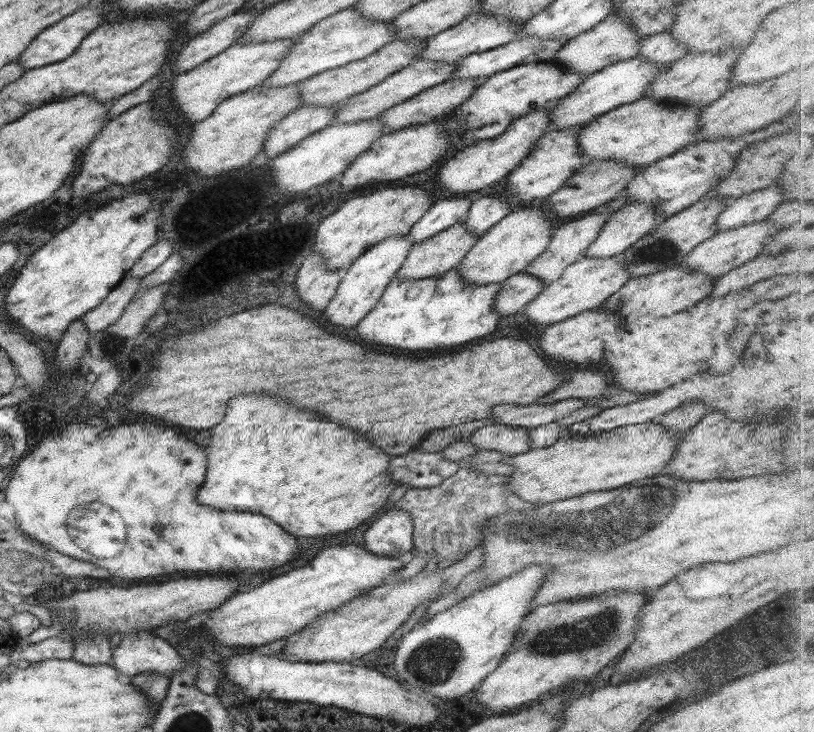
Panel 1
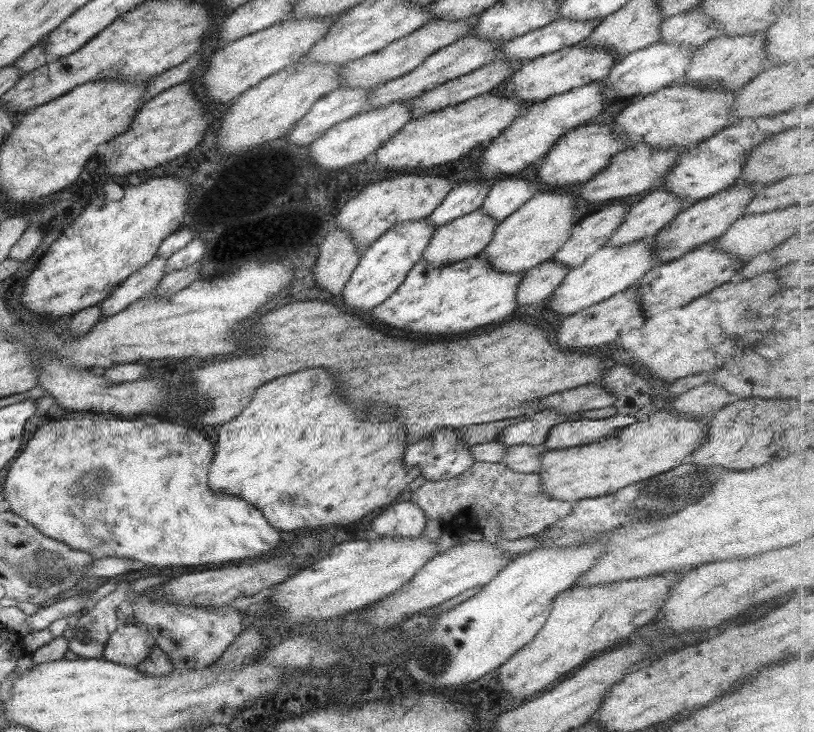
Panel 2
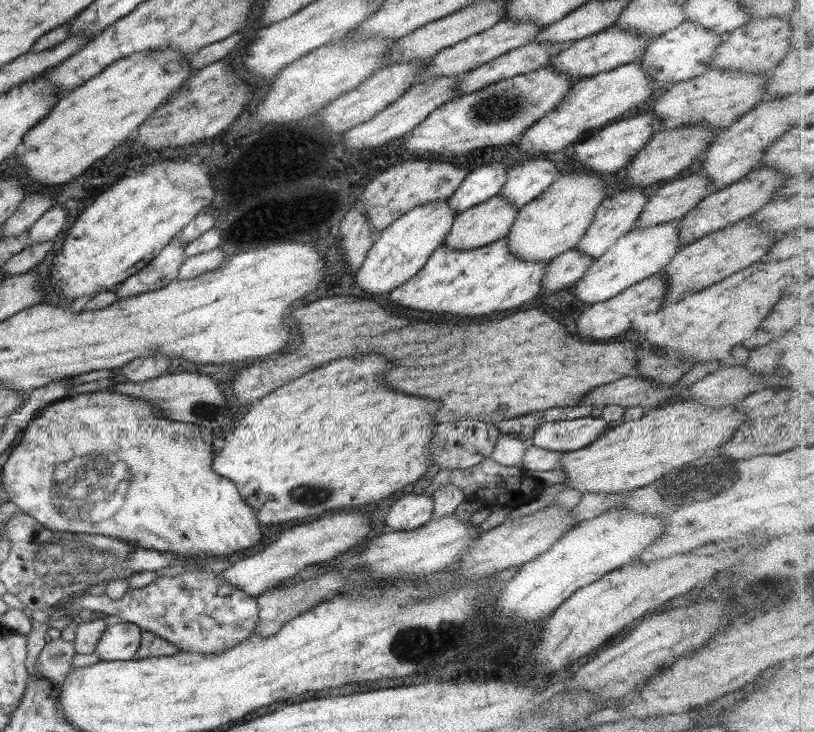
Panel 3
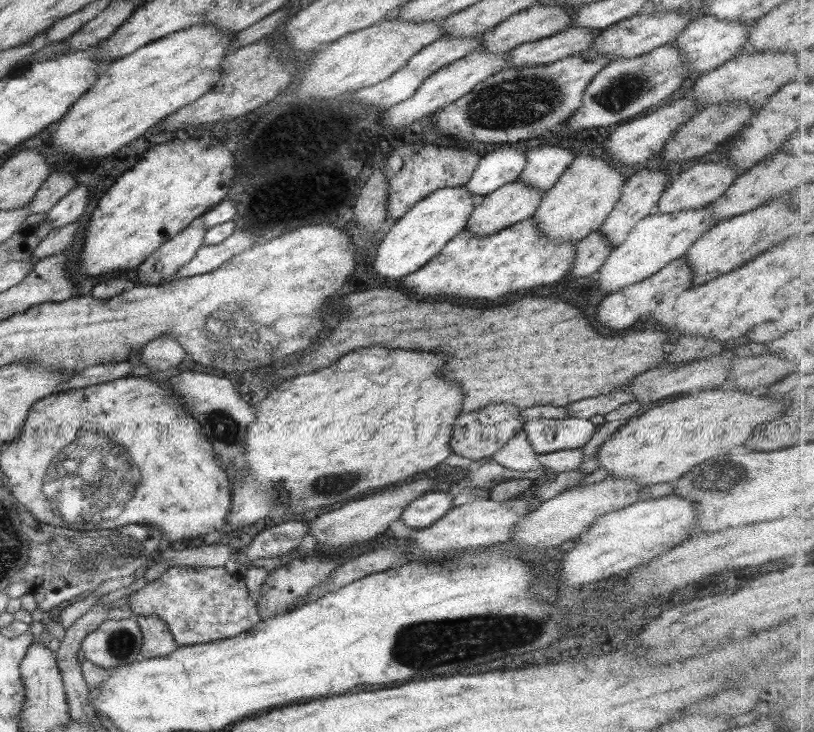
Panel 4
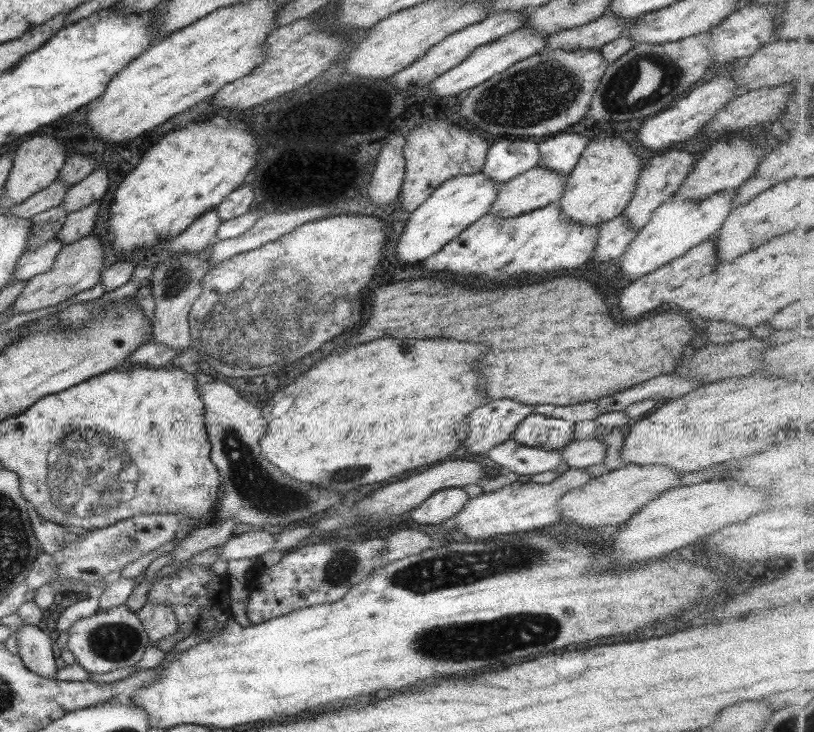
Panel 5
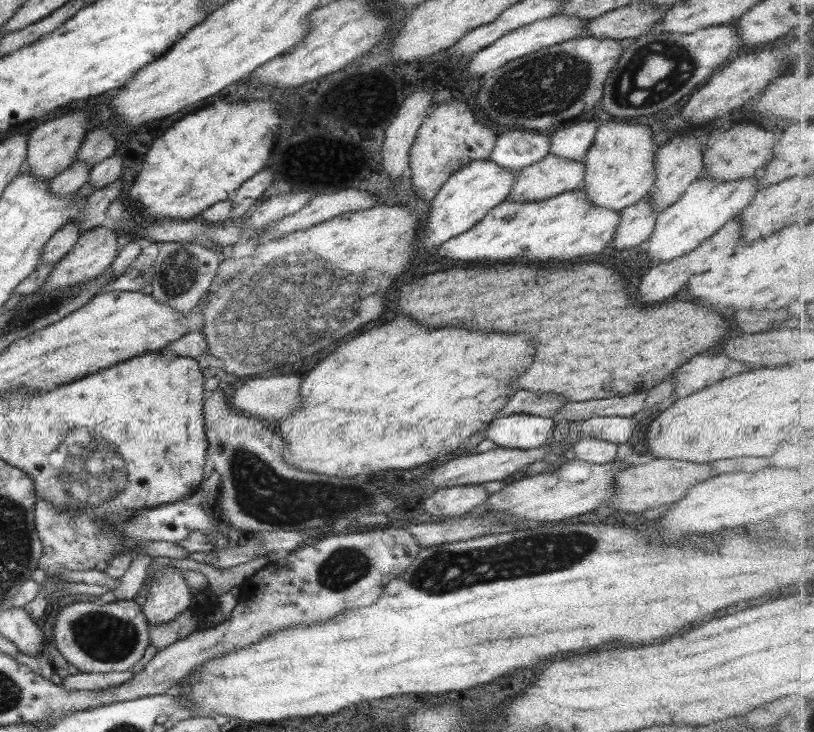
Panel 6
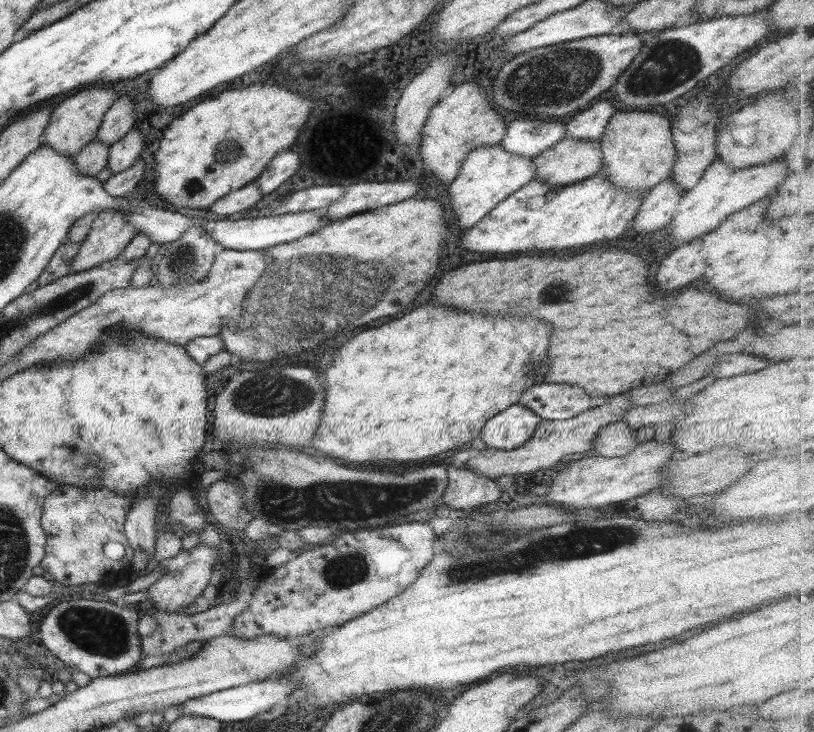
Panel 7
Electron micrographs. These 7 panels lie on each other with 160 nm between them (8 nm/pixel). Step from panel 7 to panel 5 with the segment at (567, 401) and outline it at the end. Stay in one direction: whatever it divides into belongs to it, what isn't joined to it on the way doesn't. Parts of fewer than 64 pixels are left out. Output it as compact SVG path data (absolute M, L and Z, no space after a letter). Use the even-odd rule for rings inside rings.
M493 399L493 402L488 402L487 406L480 406L466 416L468 431L466 432L466 439L462 442L462 445L471 454L486 452L493 445L509 439L516 424L519 424L519 421L532 412L533 409L533 405L523 404L515 400Z

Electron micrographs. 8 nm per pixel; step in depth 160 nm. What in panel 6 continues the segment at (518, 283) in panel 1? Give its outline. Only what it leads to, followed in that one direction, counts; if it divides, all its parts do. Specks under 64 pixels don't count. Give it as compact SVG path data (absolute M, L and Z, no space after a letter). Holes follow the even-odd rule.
M642 199L619 210L619 225L614 232L611 246L615 246L617 250L629 246L642 246L651 236L658 214L645 203L647 200Z

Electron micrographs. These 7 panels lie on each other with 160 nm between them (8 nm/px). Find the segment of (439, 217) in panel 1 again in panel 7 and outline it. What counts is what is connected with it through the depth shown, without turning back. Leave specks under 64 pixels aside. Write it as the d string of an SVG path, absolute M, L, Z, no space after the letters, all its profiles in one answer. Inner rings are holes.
M518 117L507 123L499 144L503 150L531 157L564 137L565 123L553 118Z

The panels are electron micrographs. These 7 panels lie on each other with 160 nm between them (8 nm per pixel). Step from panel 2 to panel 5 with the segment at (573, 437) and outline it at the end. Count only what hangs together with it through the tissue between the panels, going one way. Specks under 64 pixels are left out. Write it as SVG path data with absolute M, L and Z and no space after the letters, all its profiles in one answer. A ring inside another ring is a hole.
M530 412L516 424L510 438L528 447L555 450L569 442L572 428L571 422Z

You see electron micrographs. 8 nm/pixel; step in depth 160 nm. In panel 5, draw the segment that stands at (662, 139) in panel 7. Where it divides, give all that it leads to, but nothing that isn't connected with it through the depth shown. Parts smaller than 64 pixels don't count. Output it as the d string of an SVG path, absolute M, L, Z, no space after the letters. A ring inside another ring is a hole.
M594 138L588 141L577 164L568 174L565 189L557 202L561 216L581 226L599 226L620 216L635 193L644 160L621 138Z

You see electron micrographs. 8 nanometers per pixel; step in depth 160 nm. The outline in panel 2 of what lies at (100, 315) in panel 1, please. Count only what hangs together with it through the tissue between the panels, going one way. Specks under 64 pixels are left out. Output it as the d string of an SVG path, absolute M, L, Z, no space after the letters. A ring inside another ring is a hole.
M153 258L145 266L130 274L100 303L101 319L124 309L131 302L151 294L165 274L165 260Z

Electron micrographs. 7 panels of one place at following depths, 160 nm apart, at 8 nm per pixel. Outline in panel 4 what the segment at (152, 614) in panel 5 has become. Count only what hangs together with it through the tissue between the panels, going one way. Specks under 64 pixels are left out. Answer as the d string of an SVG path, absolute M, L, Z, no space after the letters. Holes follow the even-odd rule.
M153 615L135 616L142 634L142 658L165 656L176 649L176 642L163 619Z

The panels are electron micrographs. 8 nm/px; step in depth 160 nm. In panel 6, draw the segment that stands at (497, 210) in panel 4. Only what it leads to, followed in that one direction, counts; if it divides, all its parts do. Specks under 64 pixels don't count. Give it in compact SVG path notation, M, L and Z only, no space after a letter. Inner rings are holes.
M548 152L541 160L528 164L514 173L516 181L505 202L539 202L539 200L547 200L547 198L563 194L563 192L581 189L583 187L584 162L569 160Z

